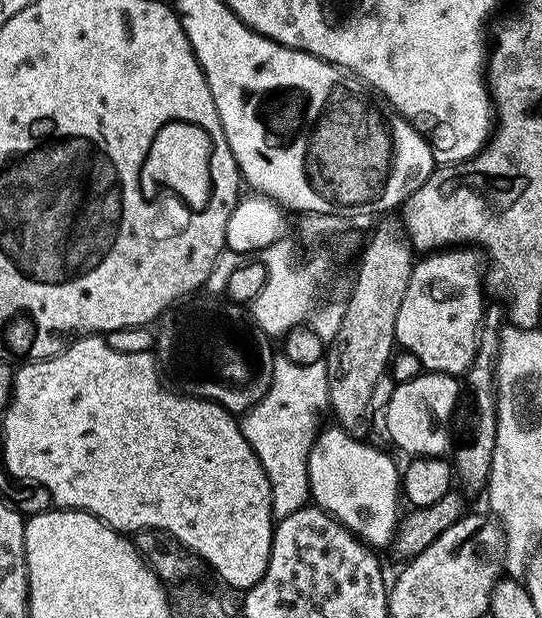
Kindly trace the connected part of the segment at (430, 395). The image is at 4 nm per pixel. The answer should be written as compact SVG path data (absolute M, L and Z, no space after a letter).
M419 372L418 376L410 381L395 384L392 391L392 399L384 406L386 413L386 433L394 440L394 445L414 457L440 457L451 448L450 445L450 416L458 405L458 381L457 376L449 373Z

